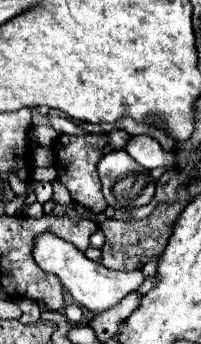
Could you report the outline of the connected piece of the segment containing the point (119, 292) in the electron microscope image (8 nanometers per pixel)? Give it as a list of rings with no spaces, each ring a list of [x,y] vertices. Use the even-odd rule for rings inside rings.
[[[42,232],[40,236],[36,236],[32,256],[34,256],[38,266],[42,266],[50,274],[56,274],[62,280],[64,288],[68,288],[68,292],[72,294],[72,298],[78,304],[86,306],[94,314],[100,314],[100,312],[116,306],[124,296],[128,296],[130,292],[136,292],[138,286],[144,282],[142,272],[114,272],[114,270],[108,270],[106,266],[88,260],[78,248],[74,248],[74,244],[54,236],[52,232]]]

